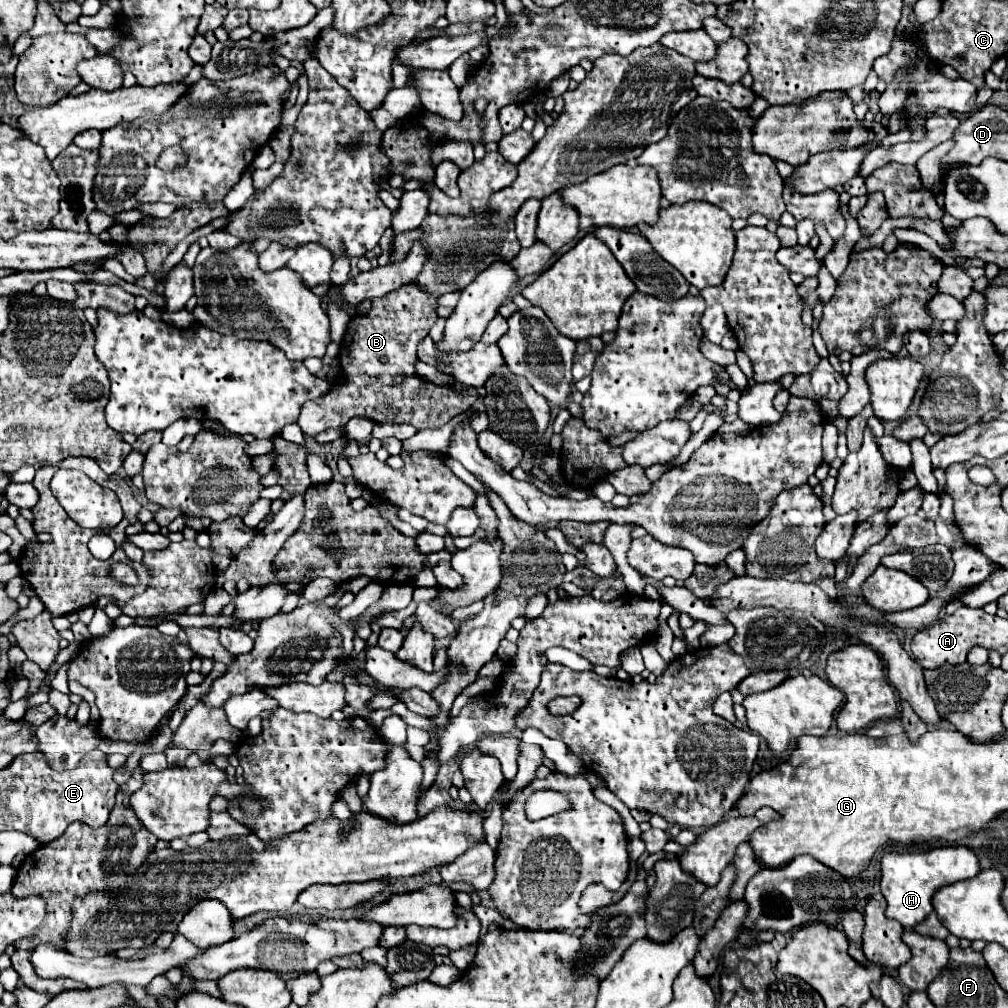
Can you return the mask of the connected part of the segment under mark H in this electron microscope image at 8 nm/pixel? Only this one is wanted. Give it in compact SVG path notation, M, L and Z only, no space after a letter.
M940 847L926 853L886 853L882 857L882 895L888 903L886 917L896 919L902 927L912 929L932 913L932 897L938 889L976 877L982 871L978 857L968 847Z

